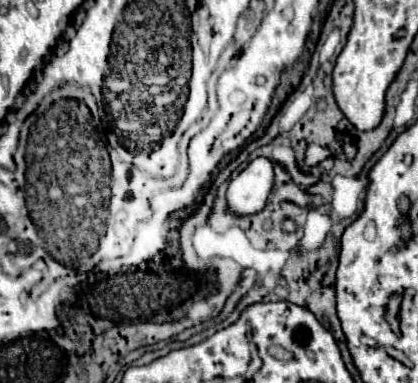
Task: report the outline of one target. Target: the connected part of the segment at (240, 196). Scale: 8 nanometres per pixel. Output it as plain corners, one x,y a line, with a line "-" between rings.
256,157
234,177
226,189
228,209
234,215
256,215
266,207
266,199
274,187
272,161

